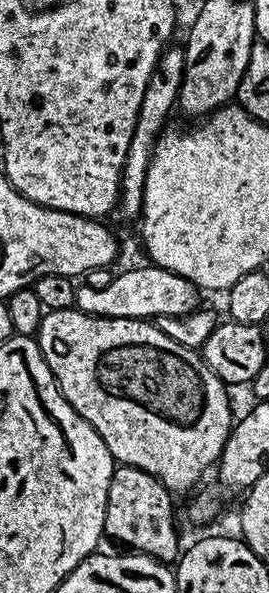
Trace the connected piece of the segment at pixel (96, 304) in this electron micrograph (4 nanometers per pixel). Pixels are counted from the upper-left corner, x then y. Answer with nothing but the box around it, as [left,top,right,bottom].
[75,263,200,320]

